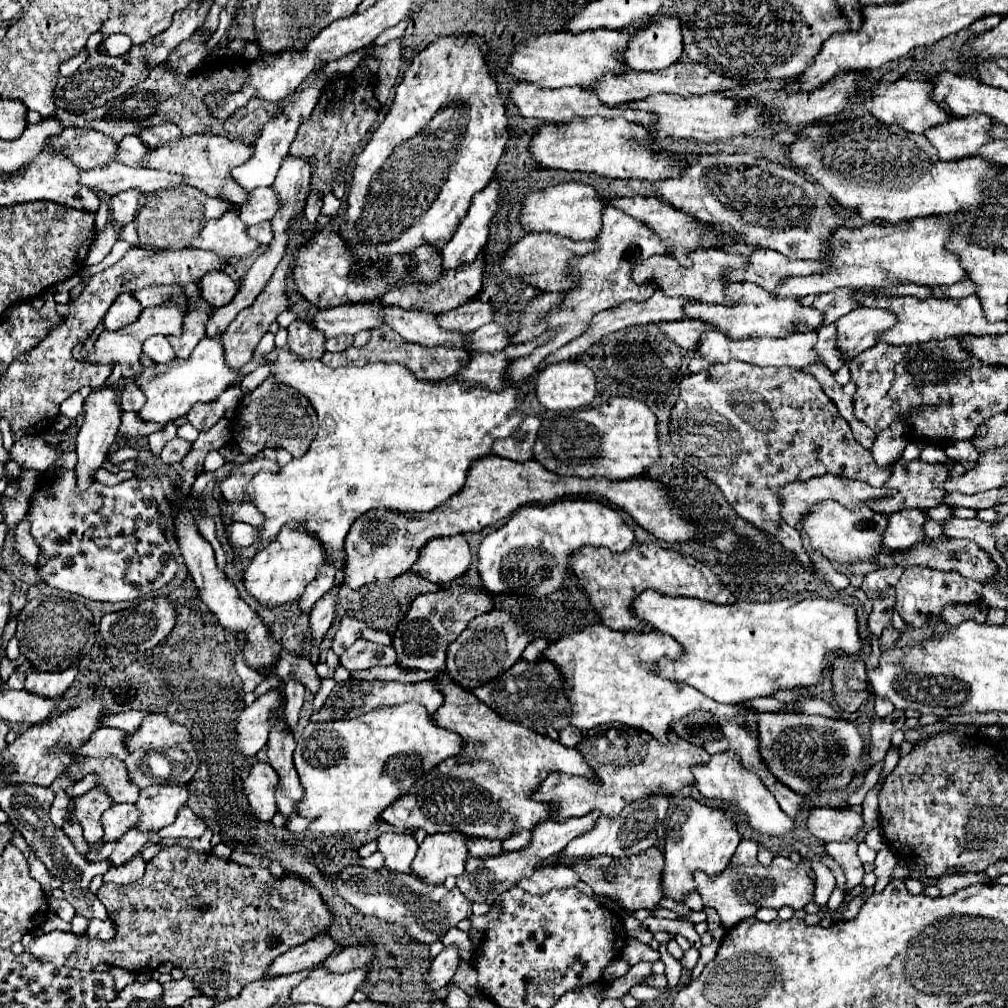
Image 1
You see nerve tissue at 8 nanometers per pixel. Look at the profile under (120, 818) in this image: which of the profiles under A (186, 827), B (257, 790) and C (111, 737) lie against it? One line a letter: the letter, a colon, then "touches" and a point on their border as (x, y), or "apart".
A: apart
B: apart
C: apart

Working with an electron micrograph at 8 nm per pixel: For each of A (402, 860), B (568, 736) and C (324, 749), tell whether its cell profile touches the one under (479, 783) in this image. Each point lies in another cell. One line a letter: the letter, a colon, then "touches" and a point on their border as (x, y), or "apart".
A: touches (406, 830)
B: touches (566, 745)
C: touches (436, 766)

